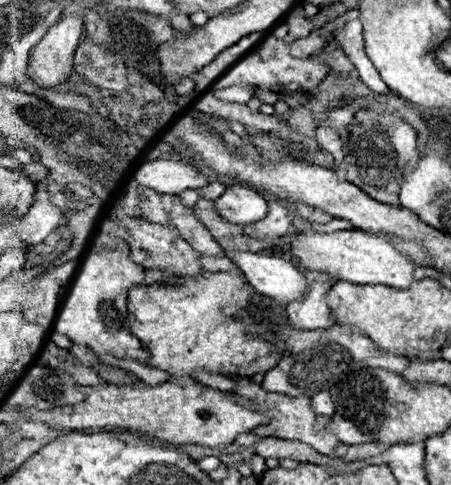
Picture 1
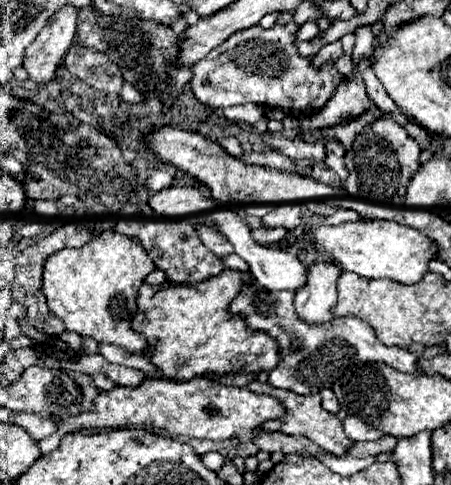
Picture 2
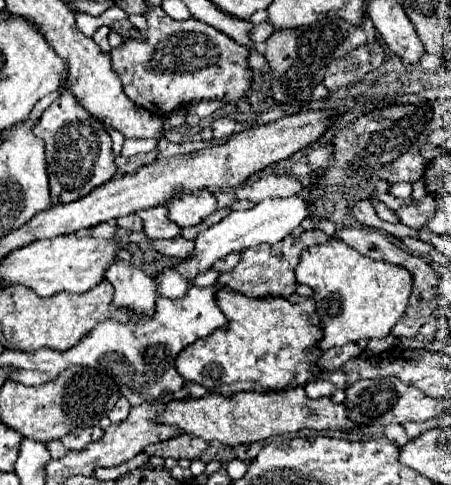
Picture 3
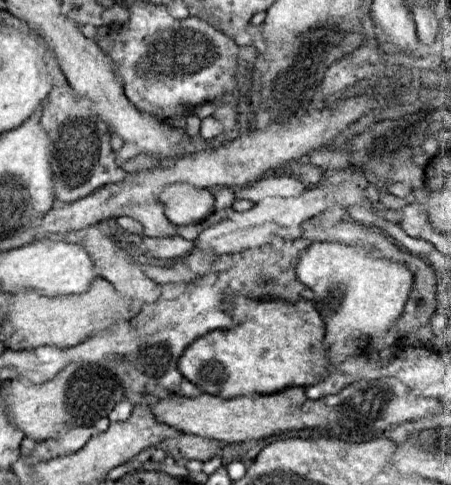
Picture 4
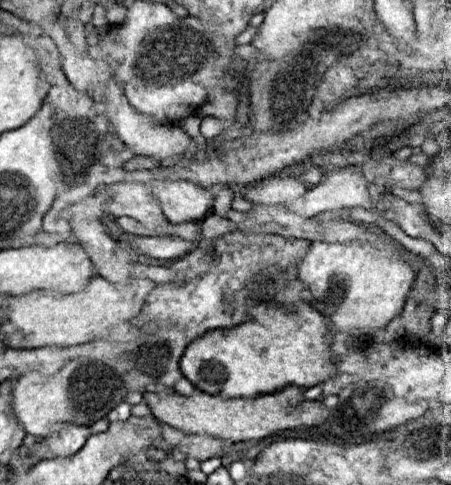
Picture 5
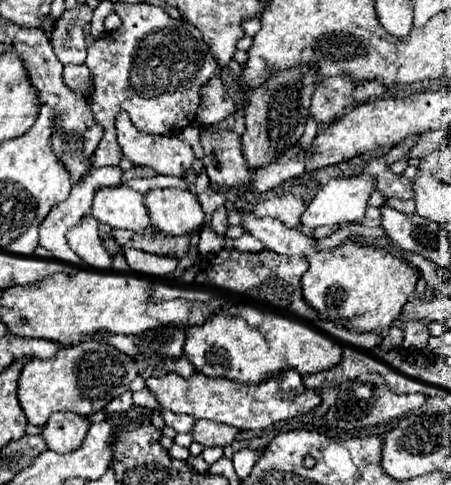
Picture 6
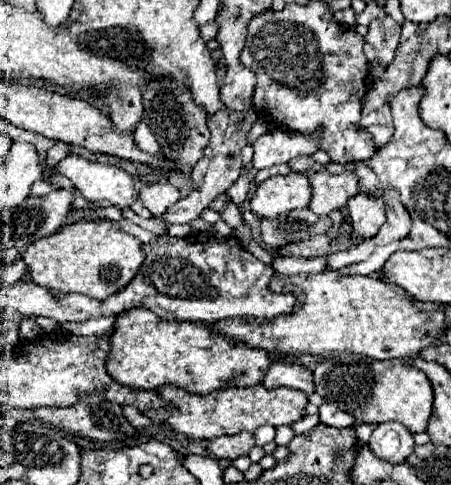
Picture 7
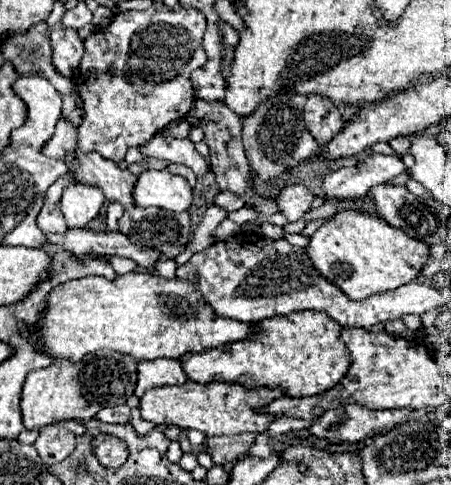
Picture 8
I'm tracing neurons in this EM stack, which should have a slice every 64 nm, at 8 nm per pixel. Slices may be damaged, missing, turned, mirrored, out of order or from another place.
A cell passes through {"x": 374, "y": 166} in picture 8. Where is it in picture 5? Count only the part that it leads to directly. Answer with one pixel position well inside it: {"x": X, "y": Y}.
{"x": 346, "y": 189}

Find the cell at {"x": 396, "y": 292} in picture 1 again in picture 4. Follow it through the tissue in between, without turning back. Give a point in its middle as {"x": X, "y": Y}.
{"x": 24, "y": 319}

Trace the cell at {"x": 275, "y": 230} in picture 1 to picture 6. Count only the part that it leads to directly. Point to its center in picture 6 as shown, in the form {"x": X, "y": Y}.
{"x": 120, "y": 207}

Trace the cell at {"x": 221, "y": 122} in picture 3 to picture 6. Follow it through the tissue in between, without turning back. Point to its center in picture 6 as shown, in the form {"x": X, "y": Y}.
{"x": 217, "y": 106}

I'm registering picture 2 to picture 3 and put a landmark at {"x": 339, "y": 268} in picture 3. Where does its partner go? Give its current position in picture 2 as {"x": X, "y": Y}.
{"x": 111, "y": 255}

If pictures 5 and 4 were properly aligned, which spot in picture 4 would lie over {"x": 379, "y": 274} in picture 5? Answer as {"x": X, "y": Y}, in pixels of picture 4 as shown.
{"x": 379, "y": 274}

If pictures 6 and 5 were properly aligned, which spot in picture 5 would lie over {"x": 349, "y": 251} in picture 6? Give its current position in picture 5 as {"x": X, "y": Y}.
{"x": 353, "y": 236}

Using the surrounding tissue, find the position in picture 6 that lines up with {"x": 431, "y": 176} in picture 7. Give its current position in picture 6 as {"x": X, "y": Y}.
{"x": 16, "y": 187}

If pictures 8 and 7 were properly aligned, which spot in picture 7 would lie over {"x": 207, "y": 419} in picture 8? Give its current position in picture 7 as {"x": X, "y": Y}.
{"x": 243, "y": 419}

